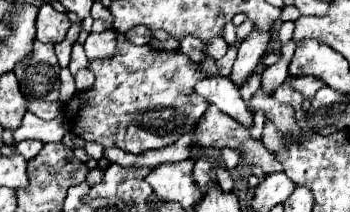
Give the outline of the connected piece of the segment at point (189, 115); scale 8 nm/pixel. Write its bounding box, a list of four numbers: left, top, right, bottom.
[64,34,208,154]

